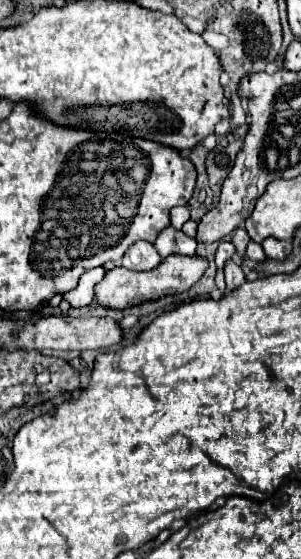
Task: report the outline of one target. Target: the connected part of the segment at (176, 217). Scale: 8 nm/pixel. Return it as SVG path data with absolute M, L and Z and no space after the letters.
M188 206L172 208L172 210L170 210L170 220L172 220L172 226L174 226L176 230L180 230L182 224L184 224L186 220L190 220L190 208L188 208Z

